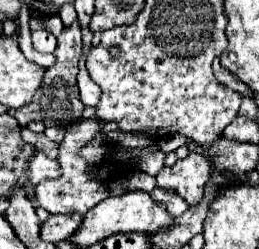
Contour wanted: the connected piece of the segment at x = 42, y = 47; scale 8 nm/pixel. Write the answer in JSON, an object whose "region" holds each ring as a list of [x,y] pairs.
{"region":[[[31,18],[31,34],[33,34],[33,46],[37,52],[45,52],[45,54],[53,54],[57,40],[53,34],[49,34],[43,28],[43,20],[41,18]]]}

